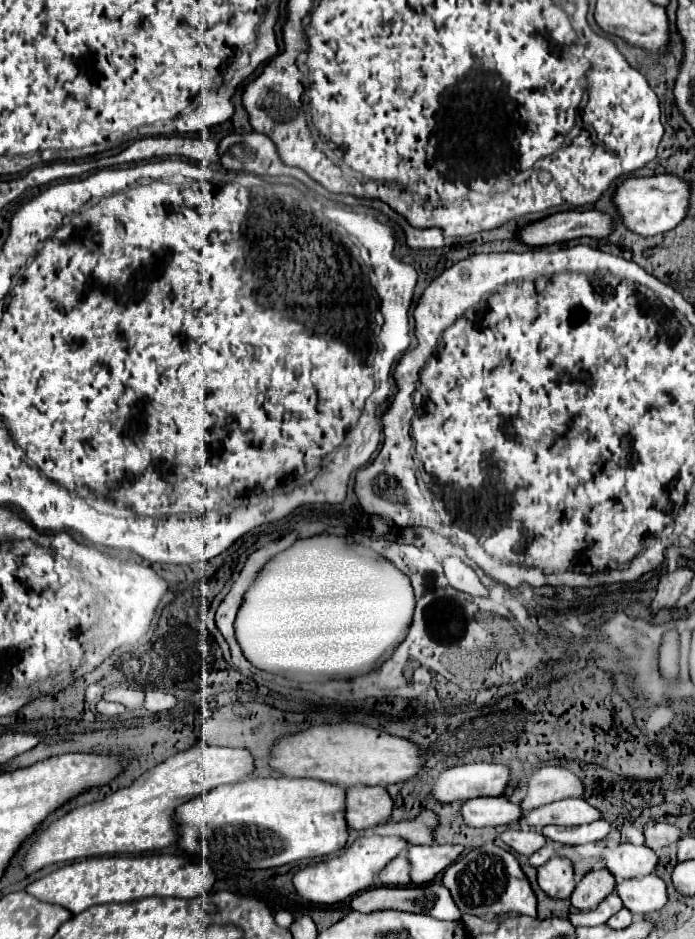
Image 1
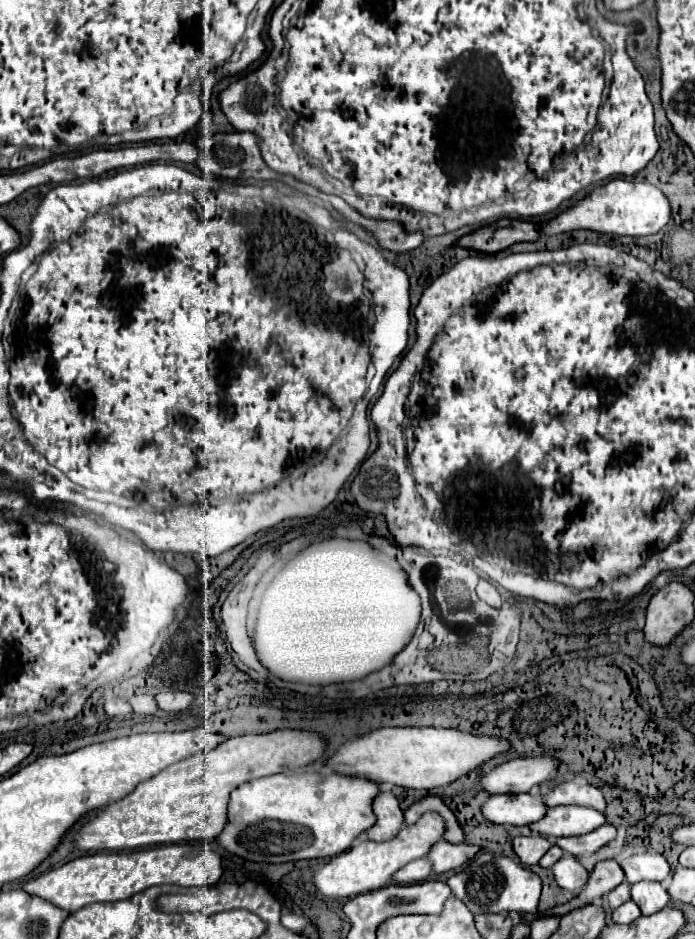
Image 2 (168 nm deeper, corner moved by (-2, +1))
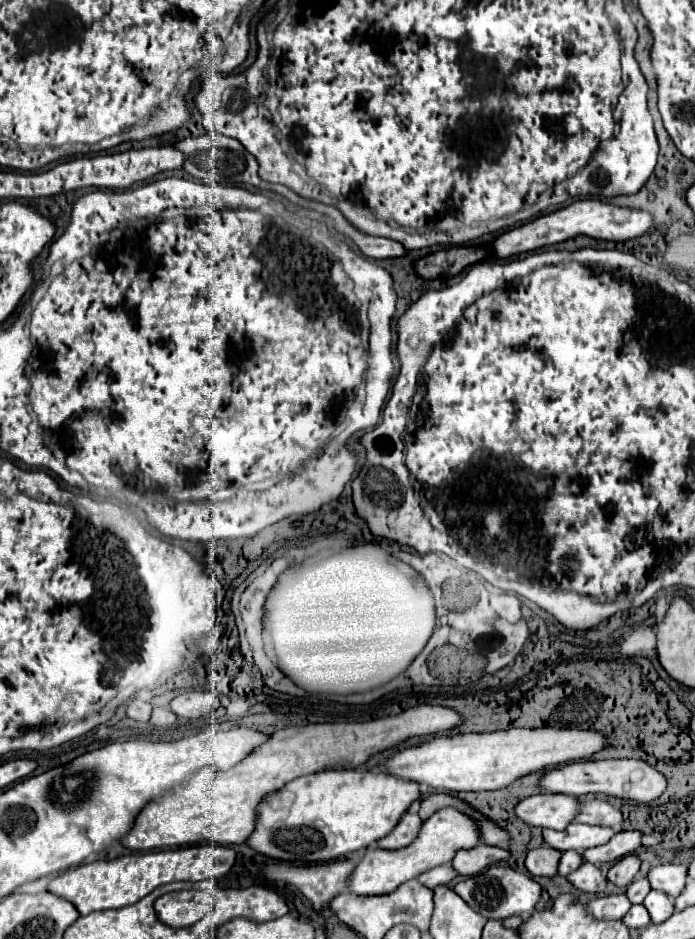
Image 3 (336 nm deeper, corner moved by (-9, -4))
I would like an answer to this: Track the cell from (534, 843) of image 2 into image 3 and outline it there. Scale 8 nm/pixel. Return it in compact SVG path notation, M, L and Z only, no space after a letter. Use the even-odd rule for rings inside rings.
M541 846L527 852L525 866L531 876L555 876L561 852L549 846Z

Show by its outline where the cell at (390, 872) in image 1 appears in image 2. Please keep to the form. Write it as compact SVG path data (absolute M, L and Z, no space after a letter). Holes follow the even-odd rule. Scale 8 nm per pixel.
M424 859L410 861L406 867L394 873L394 883L420 883L432 875L432 863Z

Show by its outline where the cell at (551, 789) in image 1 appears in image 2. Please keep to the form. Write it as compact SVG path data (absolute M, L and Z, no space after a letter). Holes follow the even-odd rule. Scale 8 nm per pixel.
M564 781L556 785L548 795L544 797L548 807L558 807L558 805L580 805L580 807L590 807L600 813L606 809L604 795L598 787L590 783L578 783L578 781Z

